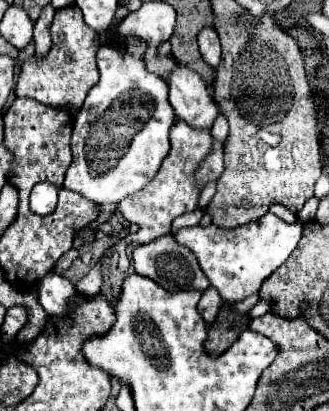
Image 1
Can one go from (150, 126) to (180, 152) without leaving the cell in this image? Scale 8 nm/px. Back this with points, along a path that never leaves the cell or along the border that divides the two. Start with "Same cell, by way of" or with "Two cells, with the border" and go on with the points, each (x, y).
Two cells, with the border (118, 203), (124, 197), (135, 194), (135, 192), (144, 188), (155, 177), (161, 162), (169, 153), (170, 129), (176, 118)

